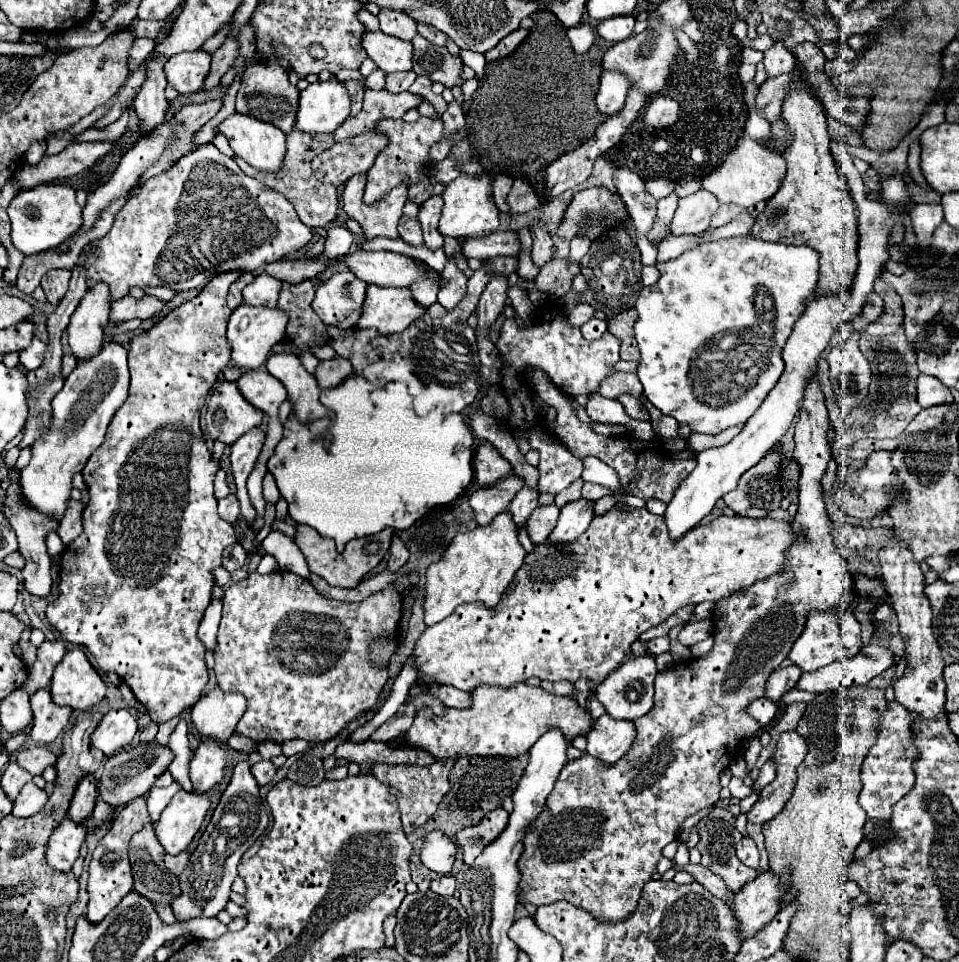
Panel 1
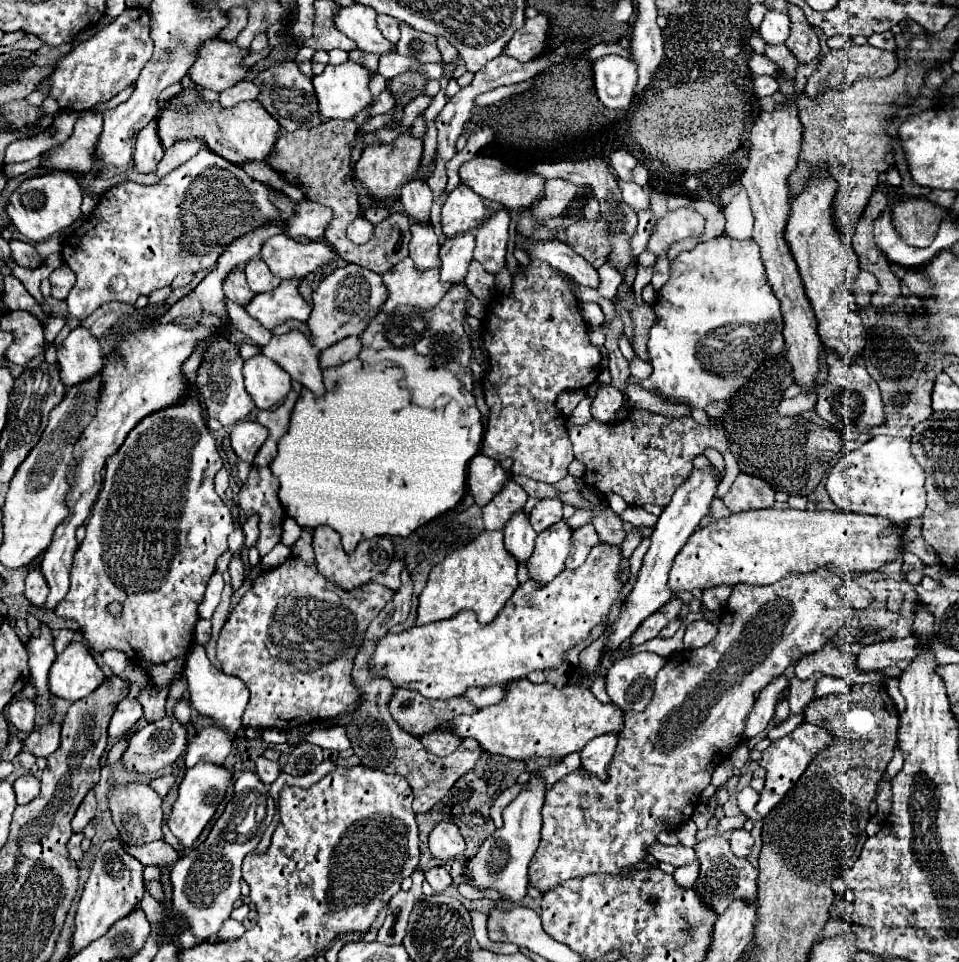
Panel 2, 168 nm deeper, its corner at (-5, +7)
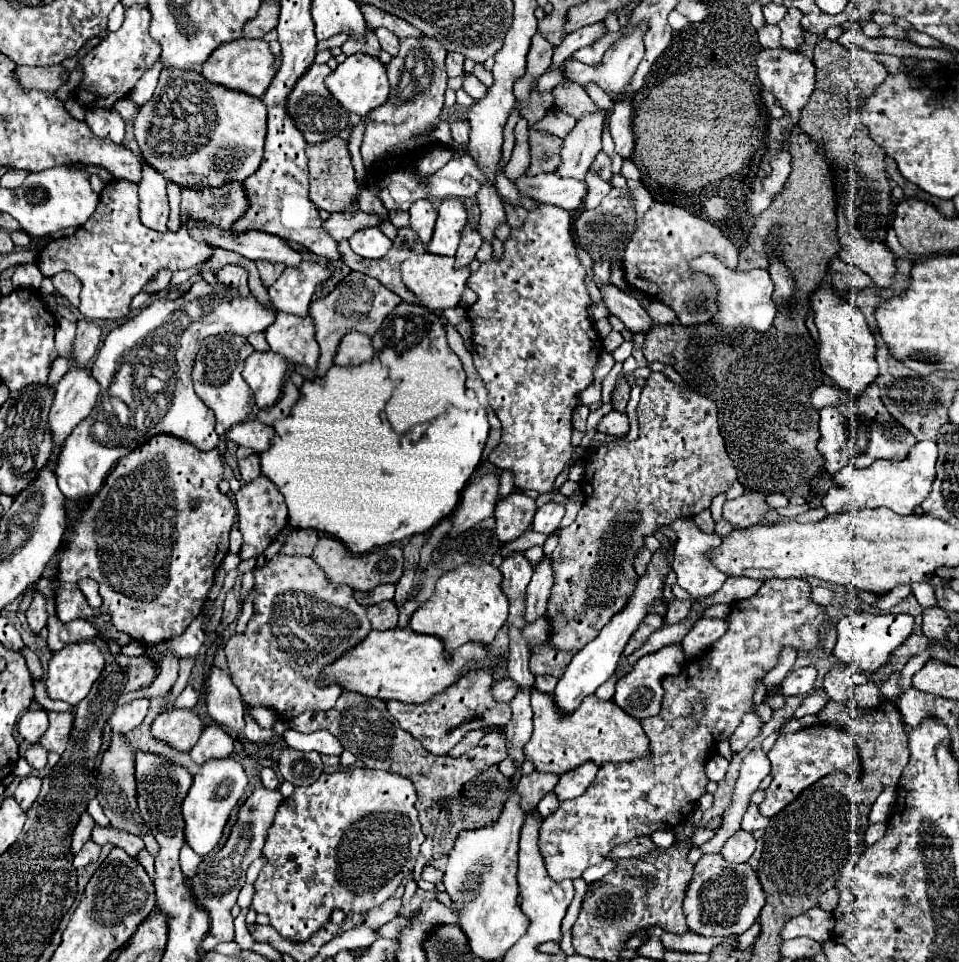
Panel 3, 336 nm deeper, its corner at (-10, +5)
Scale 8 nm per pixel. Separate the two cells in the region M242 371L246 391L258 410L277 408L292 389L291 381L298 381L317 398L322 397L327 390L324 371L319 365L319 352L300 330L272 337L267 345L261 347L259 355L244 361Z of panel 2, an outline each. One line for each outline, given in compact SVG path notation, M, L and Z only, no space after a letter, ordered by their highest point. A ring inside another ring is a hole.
M300 330L272 337L261 347L261 353L275 361L293 381L309 389L314 397L325 394L327 387L324 371L319 365L319 352Z
M260 352L243 364L244 386L258 410L272 410L292 389L290 375Z

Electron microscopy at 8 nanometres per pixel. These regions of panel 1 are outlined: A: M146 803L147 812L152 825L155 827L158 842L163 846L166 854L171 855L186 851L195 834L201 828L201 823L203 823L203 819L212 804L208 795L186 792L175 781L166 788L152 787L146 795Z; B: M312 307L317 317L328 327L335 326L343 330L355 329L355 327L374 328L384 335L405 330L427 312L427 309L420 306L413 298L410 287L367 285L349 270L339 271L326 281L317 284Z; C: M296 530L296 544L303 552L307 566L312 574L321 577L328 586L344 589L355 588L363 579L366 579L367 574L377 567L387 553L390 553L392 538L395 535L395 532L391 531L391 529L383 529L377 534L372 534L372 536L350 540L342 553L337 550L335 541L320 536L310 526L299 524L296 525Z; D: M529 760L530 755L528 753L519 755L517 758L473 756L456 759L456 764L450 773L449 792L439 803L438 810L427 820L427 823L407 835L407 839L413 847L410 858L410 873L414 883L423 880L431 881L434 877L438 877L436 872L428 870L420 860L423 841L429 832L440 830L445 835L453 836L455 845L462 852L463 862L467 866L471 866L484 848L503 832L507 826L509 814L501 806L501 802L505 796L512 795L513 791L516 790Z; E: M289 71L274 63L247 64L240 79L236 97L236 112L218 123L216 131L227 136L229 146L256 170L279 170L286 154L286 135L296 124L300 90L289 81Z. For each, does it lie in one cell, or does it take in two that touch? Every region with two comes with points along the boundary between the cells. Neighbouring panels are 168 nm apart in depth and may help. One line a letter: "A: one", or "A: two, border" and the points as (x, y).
A: two, border (181, 790), (168, 802), (154, 825)
B: two, border (367, 285), (362, 310), (357, 323), (358, 326)
C: one
D: two, border (500, 805), (491, 809), (477, 824), (463, 827), (452, 835)
E: two, border (236, 111), (252, 115), (276, 125), (285, 135)

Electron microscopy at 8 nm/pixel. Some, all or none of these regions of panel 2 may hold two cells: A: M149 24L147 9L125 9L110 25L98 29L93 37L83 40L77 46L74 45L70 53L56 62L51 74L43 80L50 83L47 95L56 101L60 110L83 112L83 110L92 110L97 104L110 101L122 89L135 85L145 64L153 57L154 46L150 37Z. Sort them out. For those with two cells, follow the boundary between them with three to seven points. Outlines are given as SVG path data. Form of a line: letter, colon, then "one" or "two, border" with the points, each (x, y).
A: one

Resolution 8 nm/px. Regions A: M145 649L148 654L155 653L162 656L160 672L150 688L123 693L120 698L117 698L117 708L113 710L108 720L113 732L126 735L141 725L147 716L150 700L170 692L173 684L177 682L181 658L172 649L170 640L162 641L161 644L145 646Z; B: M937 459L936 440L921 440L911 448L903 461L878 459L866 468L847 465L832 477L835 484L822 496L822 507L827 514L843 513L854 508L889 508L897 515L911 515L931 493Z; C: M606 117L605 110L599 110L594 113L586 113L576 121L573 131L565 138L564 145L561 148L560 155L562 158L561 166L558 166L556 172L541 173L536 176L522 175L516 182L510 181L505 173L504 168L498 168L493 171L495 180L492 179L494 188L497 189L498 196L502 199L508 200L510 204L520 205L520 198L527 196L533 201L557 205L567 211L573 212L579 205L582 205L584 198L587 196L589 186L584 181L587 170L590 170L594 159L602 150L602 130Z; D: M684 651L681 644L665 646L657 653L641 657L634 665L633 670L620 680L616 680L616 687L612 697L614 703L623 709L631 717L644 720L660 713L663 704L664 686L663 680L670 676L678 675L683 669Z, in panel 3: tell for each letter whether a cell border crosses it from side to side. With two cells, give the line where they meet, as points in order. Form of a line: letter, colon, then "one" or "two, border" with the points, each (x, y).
A: two, border (150, 699), (147, 697), (132, 698), (117, 706)
B: one
C: two, border (555, 172), (565, 177), (570, 176), (583, 180)
D: one

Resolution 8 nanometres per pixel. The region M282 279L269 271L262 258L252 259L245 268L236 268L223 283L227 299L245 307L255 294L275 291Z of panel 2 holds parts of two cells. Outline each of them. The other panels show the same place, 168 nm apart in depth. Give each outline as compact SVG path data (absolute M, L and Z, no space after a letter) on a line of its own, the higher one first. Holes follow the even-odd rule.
M260 257L254 258L246 264L245 274L250 290L254 294L275 291L282 282L282 279L269 271L268 265Z
M236 268L223 283L224 293L227 299L245 307L255 296L250 290L245 274L245 268Z

